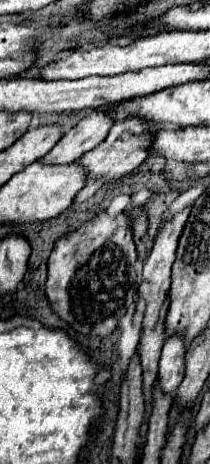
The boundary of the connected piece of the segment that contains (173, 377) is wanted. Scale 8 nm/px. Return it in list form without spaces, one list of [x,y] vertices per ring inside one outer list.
[[[172,334],[168,336],[164,348],[162,348],[162,358],[160,358],[160,386],[164,394],[174,394],[176,388],[180,386],[182,378],[184,378],[184,354],[186,354],[186,340],[184,336]]]

